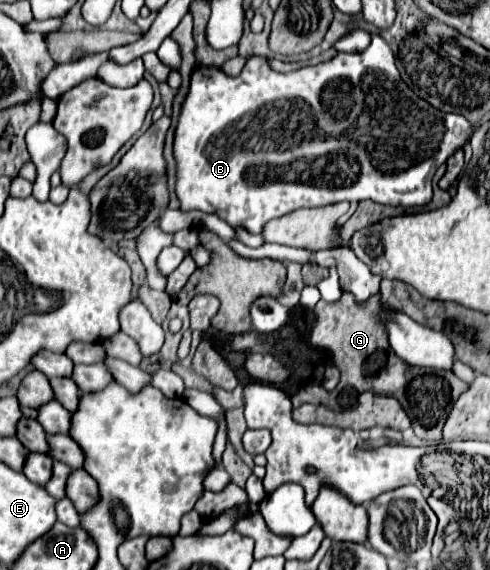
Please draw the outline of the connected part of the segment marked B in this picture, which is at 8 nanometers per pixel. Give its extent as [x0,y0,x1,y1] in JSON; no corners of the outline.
[173,34,473,234]

